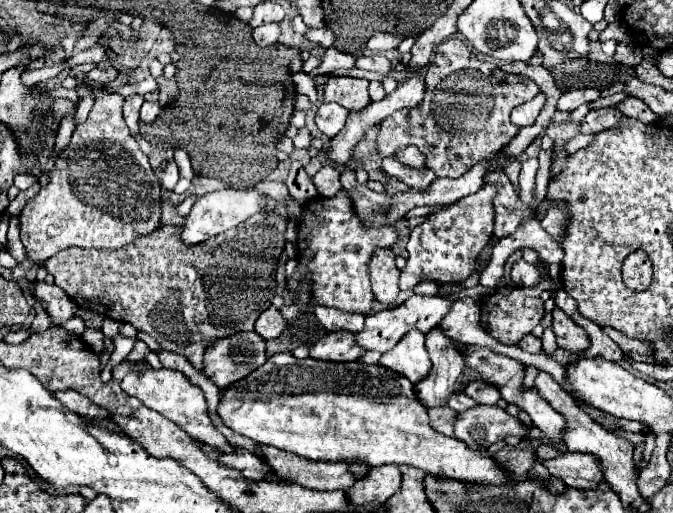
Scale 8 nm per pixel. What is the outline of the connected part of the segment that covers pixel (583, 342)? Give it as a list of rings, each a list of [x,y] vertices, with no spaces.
[[[556,308],[552,316],[554,316],[552,330],[556,334],[558,348],[568,350],[568,352],[584,352],[590,346],[590,338],[584,332],[584,328],[574,324],[572,318],[568,318],[560,308]]]

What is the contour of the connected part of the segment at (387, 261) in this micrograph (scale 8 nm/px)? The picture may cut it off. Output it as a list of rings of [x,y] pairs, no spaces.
[[[376,250],[370,260],[370,280],[372,280],[372,292],[374,298],[382,304],[392,304],[400,292],[398,278],[400,270],[394,264],[394,252],[392,250]]]

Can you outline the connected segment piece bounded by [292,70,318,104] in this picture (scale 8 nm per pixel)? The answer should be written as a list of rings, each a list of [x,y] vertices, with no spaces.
[[[300,70],[300,72],[296,72],[292,78],[294,78],[294,84],[296,84],[296,90],[298,90],[298,94],[304,94],[304,96],[308,96],[308,98],[310,98],[310,102],[312,102],[312,104],[316,104],[318,96],[316,96],[316,86],[314,86],[312,78],[310,78],[308,74],[304,74],[302,70]]]

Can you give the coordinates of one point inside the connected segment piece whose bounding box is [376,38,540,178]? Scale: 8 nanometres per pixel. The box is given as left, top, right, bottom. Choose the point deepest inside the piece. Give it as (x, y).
(465, 116)

